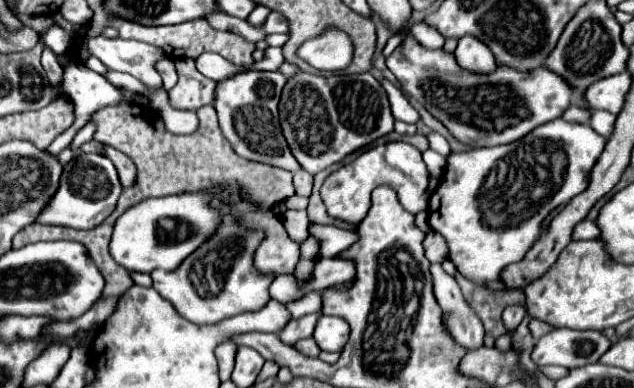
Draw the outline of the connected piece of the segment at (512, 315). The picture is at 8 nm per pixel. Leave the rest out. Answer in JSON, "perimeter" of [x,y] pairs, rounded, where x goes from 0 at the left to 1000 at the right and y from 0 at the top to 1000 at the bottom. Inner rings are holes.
{"perimeter":[[[808,791],[808,796],[798,796],[795,802],[795,832],[798,832],[801,853],[814,848],[814,838],[823,827],[826,807],[830,807],[830,796],[820,796],[820,791]]]}

